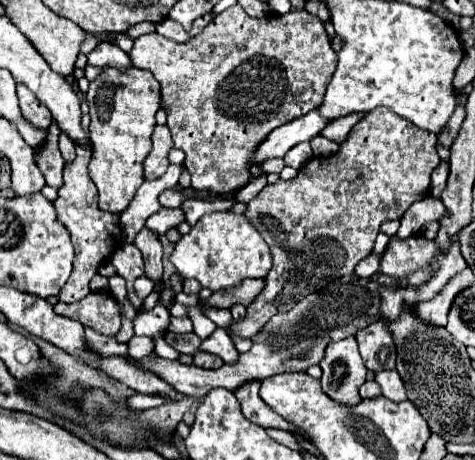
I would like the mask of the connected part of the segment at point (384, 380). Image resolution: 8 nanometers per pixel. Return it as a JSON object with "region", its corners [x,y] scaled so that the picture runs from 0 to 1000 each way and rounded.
{"region":[[[796,807],[792,811],[792,828],[804,841],[804,859],[821,872],[851,872],[855,867],[855,850],[851,850],[851,833],[838,815],[838,807]]]}

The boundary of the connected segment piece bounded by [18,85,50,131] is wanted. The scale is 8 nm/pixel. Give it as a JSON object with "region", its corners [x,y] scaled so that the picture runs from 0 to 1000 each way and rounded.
{"region":[[[38,185],[38,215],[42,215],[42,237],[51,259],[67,267],[67,276],[84,285],[101,285],[105,276],[105,241],[67,207],[67,198],[51,185]]]}

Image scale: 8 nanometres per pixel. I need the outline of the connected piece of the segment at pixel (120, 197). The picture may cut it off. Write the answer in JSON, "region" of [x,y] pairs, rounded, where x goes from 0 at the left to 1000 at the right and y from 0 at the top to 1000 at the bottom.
{"region":[[[219,146],[215,159],[189,180],[181,207],[194,254],[189,307],[198,320],[185,372],[211,420],[211,454],[253,463],[269,450],[286,411],[303,398],[299,350],[320,320],[316,293],[328,272],[324,250],[337,237],[337,180],[316,154],[303,150],[274,146],[257,159],[248,150]]]}

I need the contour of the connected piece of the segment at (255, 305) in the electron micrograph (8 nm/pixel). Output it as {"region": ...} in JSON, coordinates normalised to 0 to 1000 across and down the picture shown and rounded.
{"region":[[[796,233],[783,246],[771,246],[741,276],[712,333],[695,341],[661,341],[619,389],[585,389],[581,398],[560,402],[518,446],[514,467],[564,528],[577,576],[560,598],[560,624],[522,663],[518,689],[505,702],[488,702],[484,724],[509,737],[531,737],[531,728],[539,728],[573,685],[611,676],[632,650],[640,650],[640,641],[674,633],[703,607],[741,598],[749,572],[783,550],[800,489],[821,476],[842,476],[872,437],[901,420],[905,376],[922,359],[926,341],[918,333],[918,293],[909,285],[893,285],[813,233]]]}

